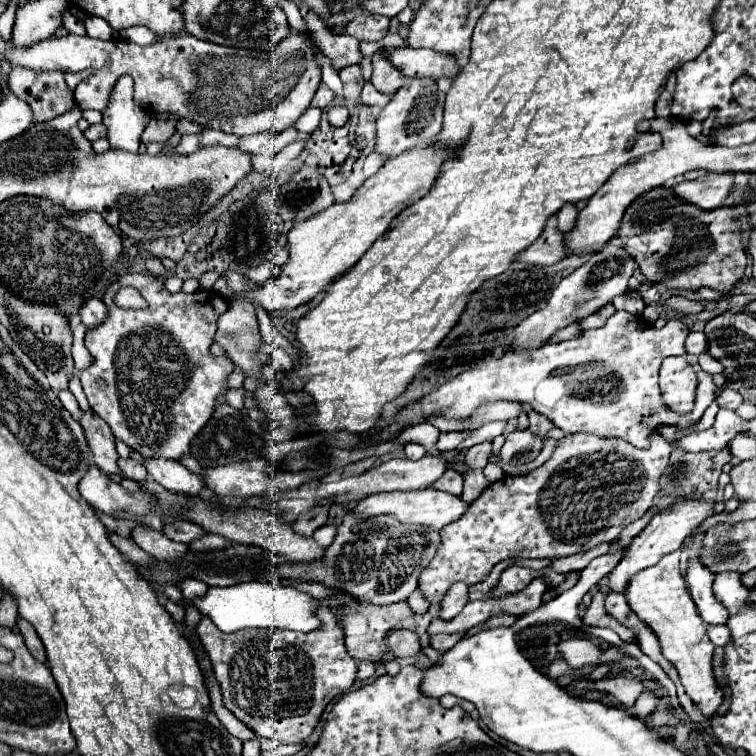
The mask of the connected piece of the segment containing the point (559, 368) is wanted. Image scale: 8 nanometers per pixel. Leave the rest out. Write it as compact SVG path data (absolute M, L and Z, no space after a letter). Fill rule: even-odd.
M616 311L604 327L586 331L578 339L562 341L556 345L548 343L534 351L506 353L496 361L488 361L460 373L438 391L404 407L398 413L396 423L376 435L370 445L394 439L406 425L412 425L416 415L444 415L448 419L458 419L472 415L480 405L488 401L506 399L528 403L534 411L546 415L566 433L584 431L604 437L624 437L634 447L648 447L652 431L662 425L690 427L700 421L706 407L716 399L716 385L712 375L704 373L694 359L692 365L698 371L698 395L694 413L676 415L664 409L660 401L658 369L664 353L686 355L684 343L688 333L688 327L676 319L668 321L660 331L638 315Z

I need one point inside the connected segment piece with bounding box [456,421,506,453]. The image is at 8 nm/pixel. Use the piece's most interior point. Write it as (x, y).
(487, 432)

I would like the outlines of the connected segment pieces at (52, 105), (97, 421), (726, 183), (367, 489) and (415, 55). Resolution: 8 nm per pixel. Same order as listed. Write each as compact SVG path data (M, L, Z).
M14 67L8 75L12 93L24 99L32 111L34 121L48 121L68 113L74 103L74 93L64 81L60 71L32 71L26 67Z
M86 411L82 415L80 423L84 427L86 441L90 445L90 451L94 453L94 463L98 465L98 469L102 469L104 473L110 473L110 475L120 475L114 435L112 435L108 423L104 423L94 411Z
M708 173L694 181L680 181L672 185L678 199L692 203L702 211L712 211L722 205L728 191L734 187L734 173Z
M434 455L434 457L422 457L420 461L410 461L410 459L390 459L382 463L380 467L374 467L362 475L356 477L344 477L338 483L328 483L328 485L318 485L318 497L322 499L324 495L336 495L336 503L340 505L354 505L356 501L364 499L366 495L372 493L382 493L382 491L414 491L414 489L426 489L430 487L446 469L446 457L444 455Z
M396 47L386 55L394 67L406 77L428 77L440 79L444 75L454 77L458 73L458 63L454 57L436 53L432 49L414 49L414 47Z

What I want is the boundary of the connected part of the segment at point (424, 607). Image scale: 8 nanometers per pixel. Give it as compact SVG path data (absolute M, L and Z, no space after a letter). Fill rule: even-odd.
M416 589L416 591L408 597L408 605L414 609L416 615L424 615L424 613L428 611L428 607L430 607L428 599L424 597L424 593L422 593L420 589Z

